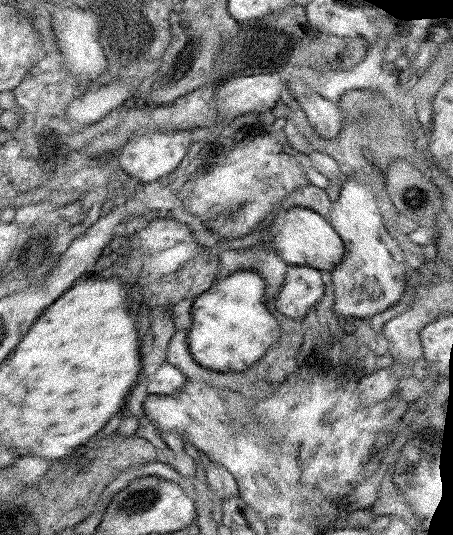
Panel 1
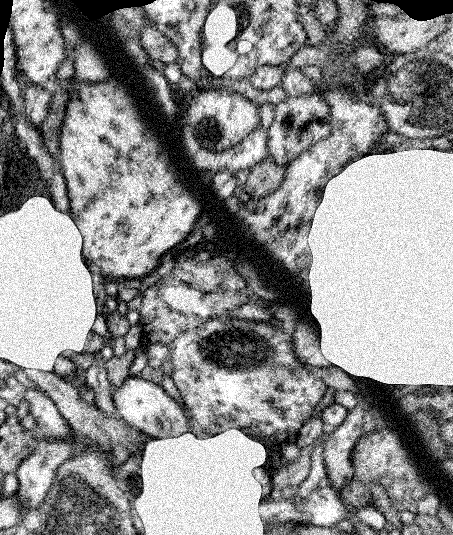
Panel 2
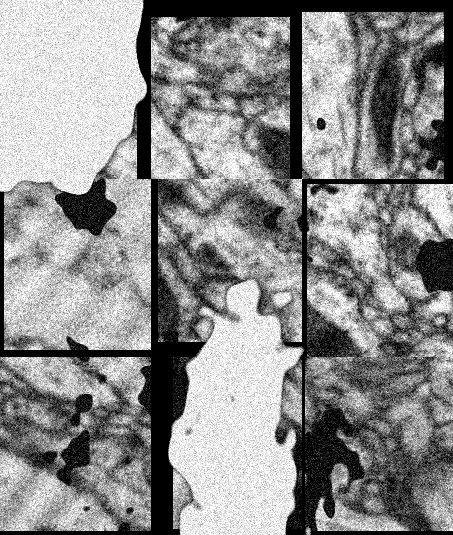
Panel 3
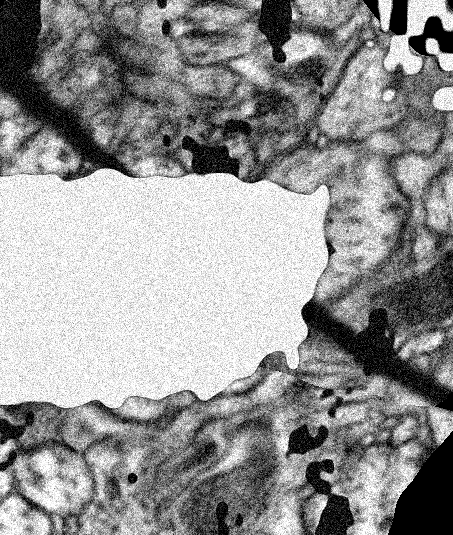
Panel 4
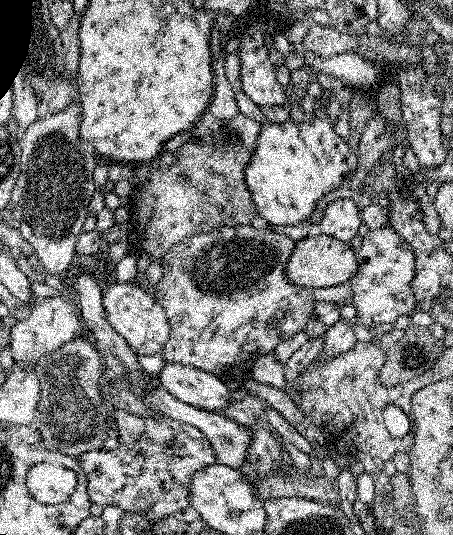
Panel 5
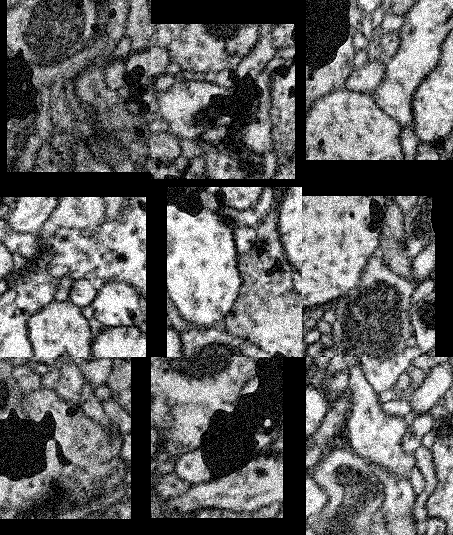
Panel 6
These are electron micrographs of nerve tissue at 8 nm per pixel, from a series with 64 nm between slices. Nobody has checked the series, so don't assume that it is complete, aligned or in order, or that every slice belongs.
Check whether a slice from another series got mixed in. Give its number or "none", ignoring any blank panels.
3

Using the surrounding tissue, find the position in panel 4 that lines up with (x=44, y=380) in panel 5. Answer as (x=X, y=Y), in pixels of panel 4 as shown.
(x=271, y=480)

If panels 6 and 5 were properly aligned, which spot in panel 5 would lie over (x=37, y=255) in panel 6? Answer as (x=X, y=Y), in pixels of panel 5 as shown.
(x=412, y=185)

